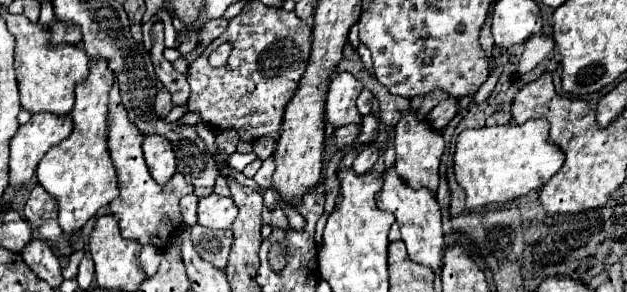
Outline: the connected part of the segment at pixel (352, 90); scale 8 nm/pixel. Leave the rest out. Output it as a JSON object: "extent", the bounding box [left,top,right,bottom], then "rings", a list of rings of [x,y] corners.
{"extent":[326,74,364,128],"rings":[[[334,74],[326,98],[326,120],[336,128],[346,124],[360,124],[362,118],[356,108],[356,98],[362,90],[364,86],[352,74]]]}

